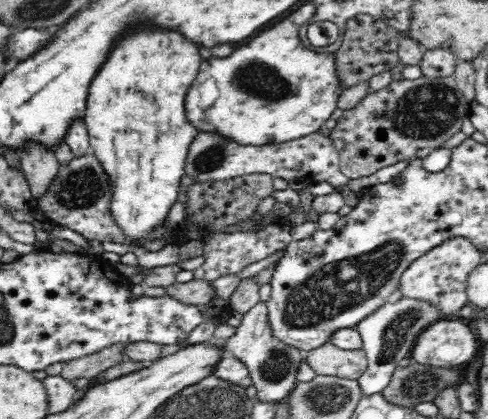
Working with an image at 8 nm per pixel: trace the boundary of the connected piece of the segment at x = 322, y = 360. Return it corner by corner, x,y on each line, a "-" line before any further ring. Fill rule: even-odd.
328,342
309,351
307,361
317,375
338,376
350,380
358,380
368,368
364,349
342,350

